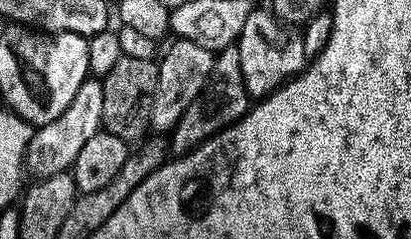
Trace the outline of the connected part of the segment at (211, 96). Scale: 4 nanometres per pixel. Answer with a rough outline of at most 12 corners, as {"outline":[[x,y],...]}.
{"outline":[[237,44],[212,71],[168,137],[191,153],[250,110]]}

